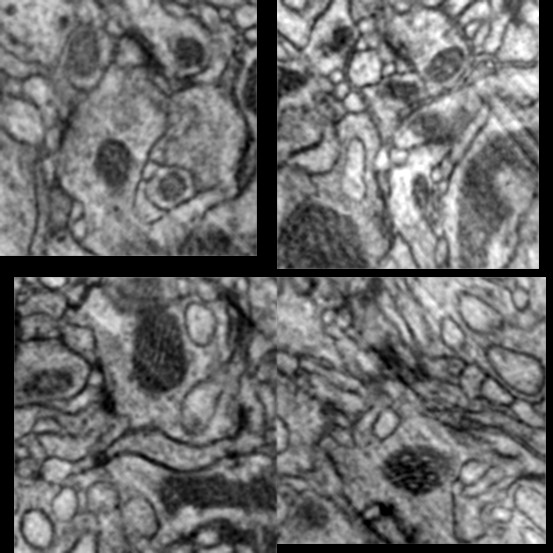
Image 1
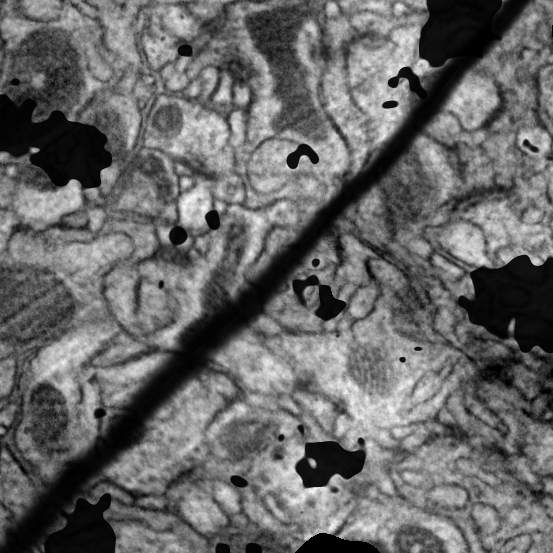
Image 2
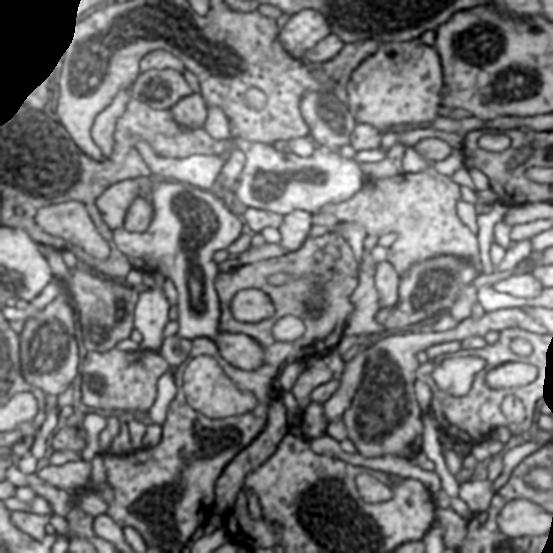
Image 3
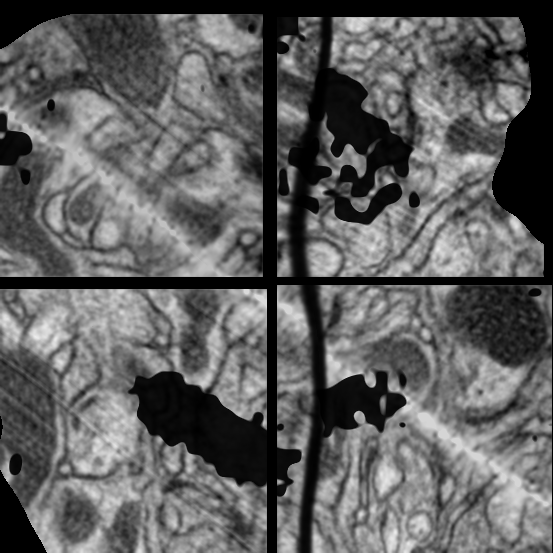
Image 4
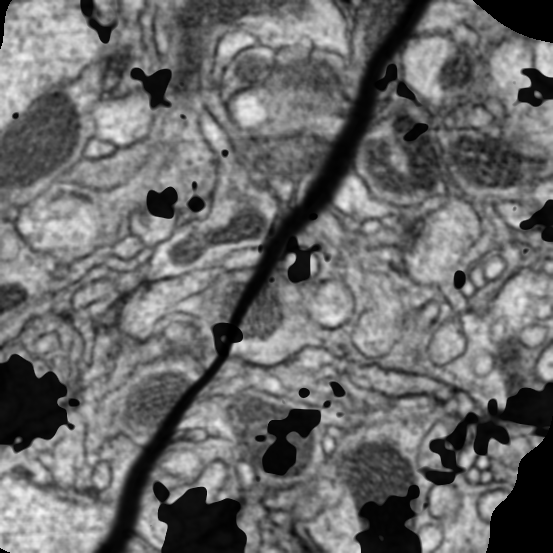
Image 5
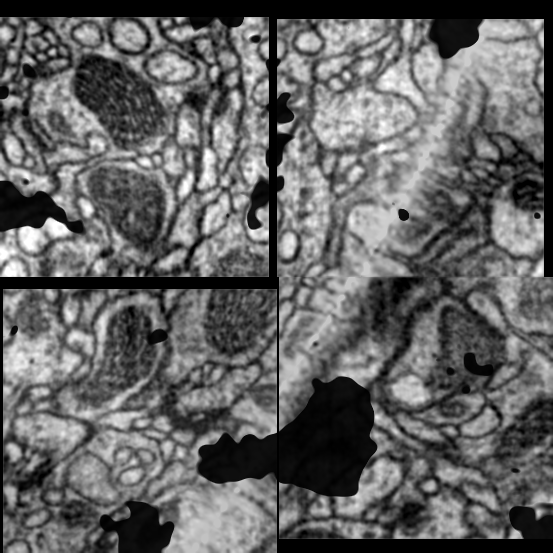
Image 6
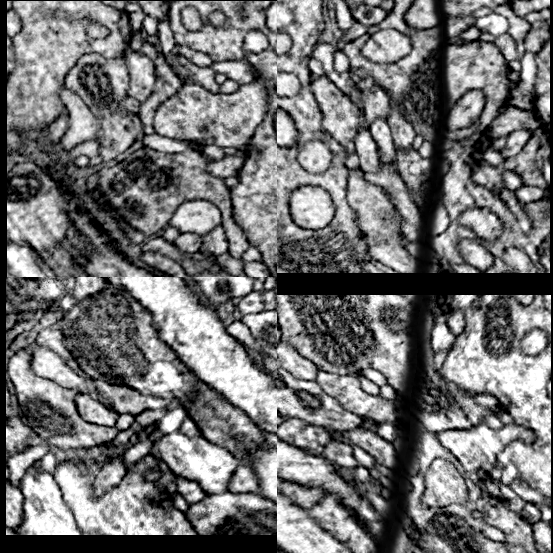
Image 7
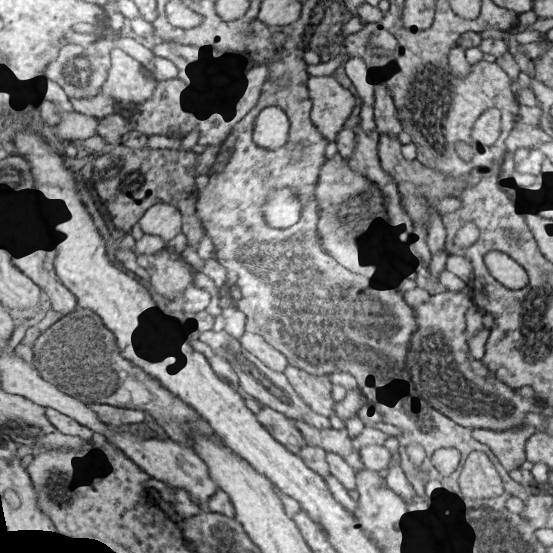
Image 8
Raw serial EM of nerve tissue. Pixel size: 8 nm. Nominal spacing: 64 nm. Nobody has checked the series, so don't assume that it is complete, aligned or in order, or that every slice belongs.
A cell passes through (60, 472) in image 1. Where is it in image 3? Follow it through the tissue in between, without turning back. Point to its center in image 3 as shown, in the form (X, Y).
(288, 379)

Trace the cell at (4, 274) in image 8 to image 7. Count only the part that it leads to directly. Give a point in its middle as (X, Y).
(17, 269)

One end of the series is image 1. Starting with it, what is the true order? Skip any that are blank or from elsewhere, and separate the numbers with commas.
1, 2, 3, 4, 5, 6, 7, 8

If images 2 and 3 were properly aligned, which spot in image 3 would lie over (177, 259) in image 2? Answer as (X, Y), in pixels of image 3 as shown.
(148, 264)

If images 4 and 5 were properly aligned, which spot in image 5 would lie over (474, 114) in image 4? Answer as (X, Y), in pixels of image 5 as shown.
(535, 349)

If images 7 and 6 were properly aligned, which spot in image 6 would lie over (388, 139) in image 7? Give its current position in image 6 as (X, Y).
(184, 155)

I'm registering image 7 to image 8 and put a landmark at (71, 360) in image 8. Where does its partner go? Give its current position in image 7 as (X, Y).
(98, 338)

